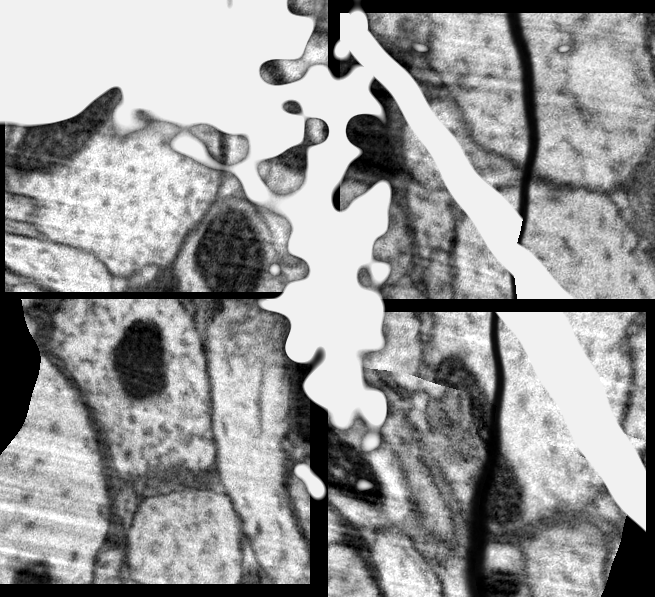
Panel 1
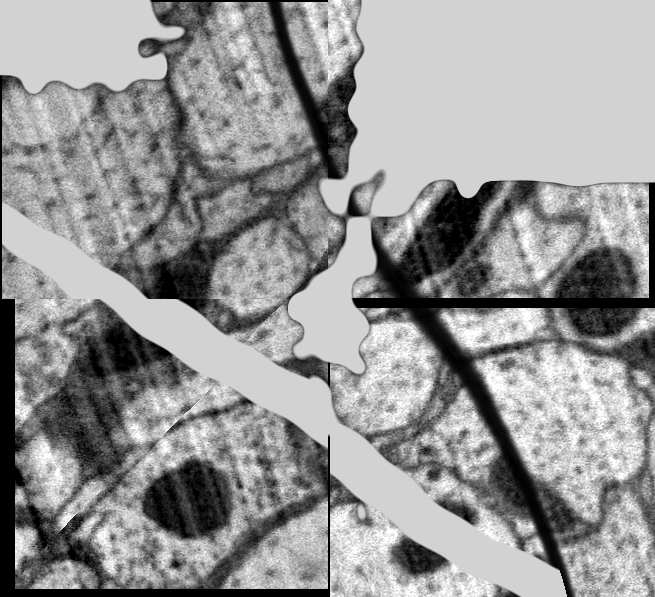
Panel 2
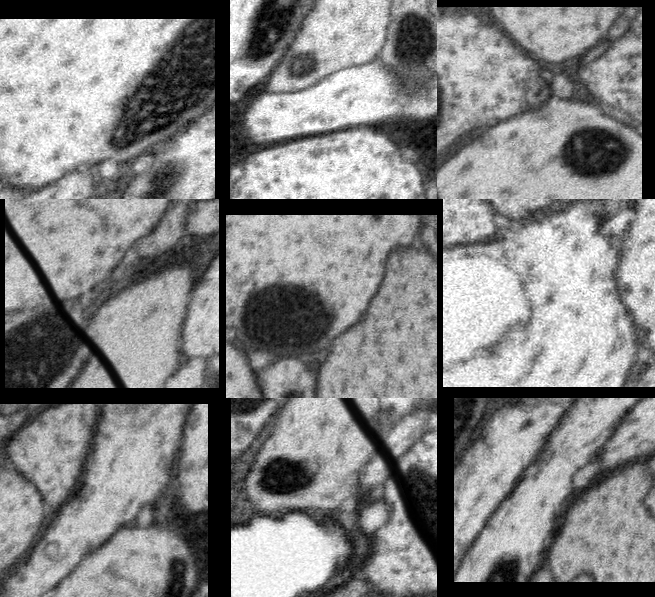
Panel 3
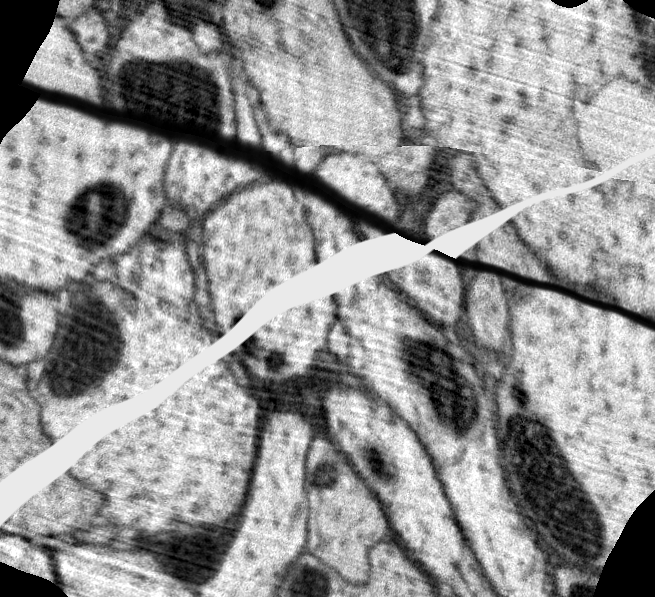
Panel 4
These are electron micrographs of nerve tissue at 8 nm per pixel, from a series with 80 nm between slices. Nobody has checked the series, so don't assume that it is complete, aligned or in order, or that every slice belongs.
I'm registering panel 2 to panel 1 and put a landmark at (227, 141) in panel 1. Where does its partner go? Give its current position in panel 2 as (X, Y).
(484, 353)

